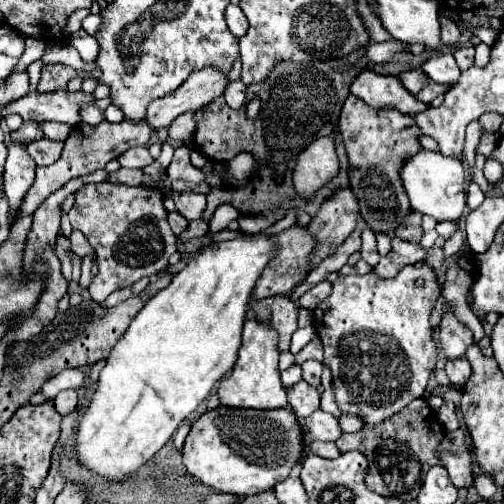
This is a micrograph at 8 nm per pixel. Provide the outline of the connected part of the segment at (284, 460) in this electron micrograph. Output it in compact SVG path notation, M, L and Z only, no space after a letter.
M219 407L205 411L193 425L181 449L183 465L187 471L221 493L231 495L257 495L273 489L275 483L283 481L291 467L301 457L303 427L295 413L289 409L257 411L257 409L233 409L221 407L221 427L219 427Z

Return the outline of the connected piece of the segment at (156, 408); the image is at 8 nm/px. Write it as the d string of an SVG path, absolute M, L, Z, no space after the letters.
M239 237L207 247L179 271L165 289L145 303L105 359L107 363L101 369L97 391L79 419L73 445L73 459L77 465L107 481L123 481L171 439L177 427L211 393L215 383L233 369L241 347L241 329L251 289L273 255L275 243L271 237Z

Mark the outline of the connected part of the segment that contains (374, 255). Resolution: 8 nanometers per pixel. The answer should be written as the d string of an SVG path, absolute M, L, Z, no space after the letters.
M365 227L361 231L361 257L363 261L367 261L371 267L375 267L379 263L379 253L377 253L377 247L375 247L375 233Z

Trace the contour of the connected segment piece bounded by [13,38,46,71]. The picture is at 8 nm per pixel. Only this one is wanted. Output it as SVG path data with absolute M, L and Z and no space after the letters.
M27 38L25 50L20 57L17 65L13 67L13 71L25 71L29 65L39 59L46 48L46 44L42 39Z

